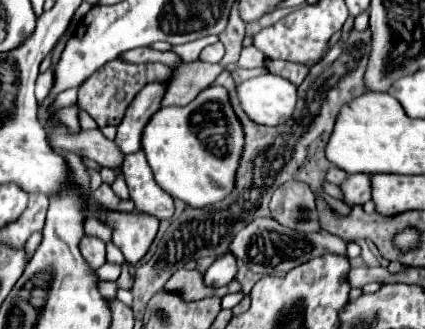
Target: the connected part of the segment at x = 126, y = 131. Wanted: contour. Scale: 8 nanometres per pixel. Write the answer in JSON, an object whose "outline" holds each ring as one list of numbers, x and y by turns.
{"outline":[[151,82,147,84,129,104,123,122,117,126,117,146,131,154,135,150,141,150,141,132,145,124,151,120,151,116,161,108,161,100,167,92,167,82]]}

